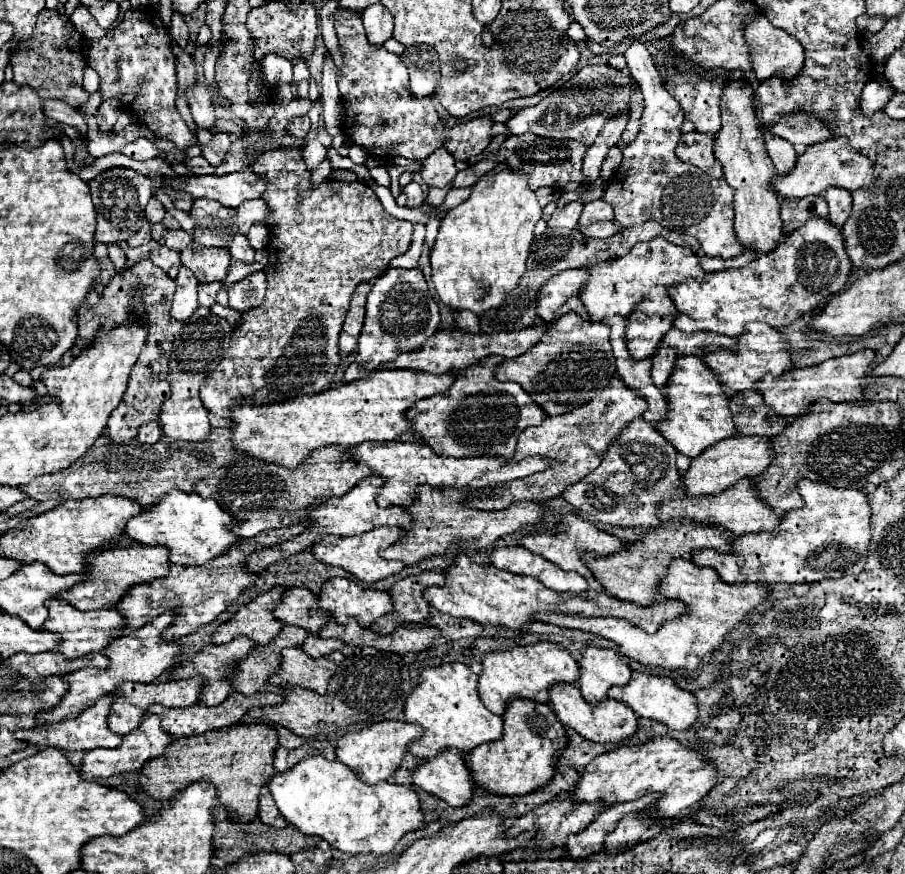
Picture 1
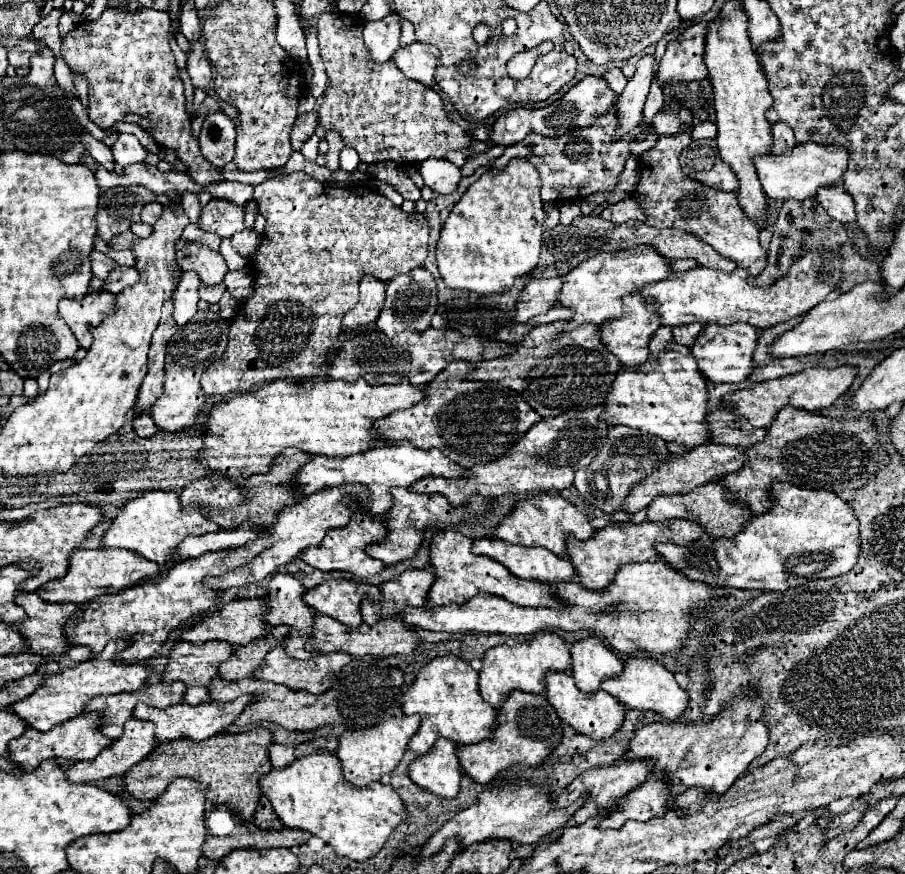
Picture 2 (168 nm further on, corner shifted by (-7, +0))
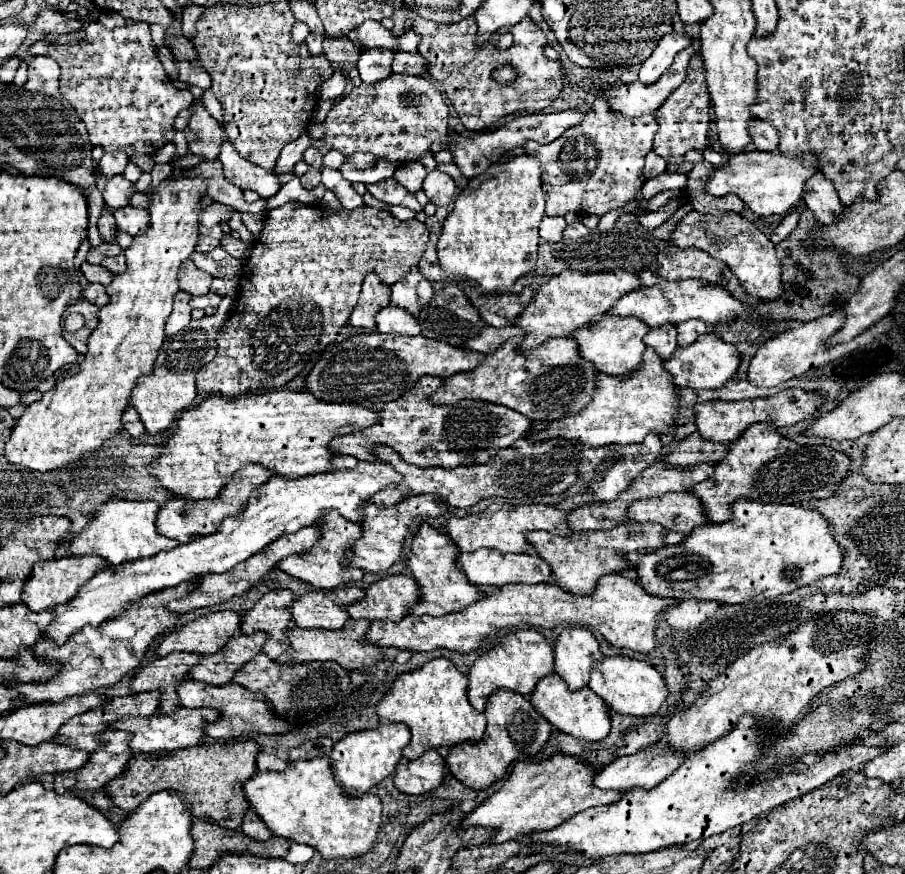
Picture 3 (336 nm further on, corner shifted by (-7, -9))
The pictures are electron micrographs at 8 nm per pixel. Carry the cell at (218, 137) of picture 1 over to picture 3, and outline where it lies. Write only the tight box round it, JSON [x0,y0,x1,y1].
[184,98,222,160]

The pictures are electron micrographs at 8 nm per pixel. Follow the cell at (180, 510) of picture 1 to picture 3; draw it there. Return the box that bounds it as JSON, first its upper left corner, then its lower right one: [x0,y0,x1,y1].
[70,500,176,564]

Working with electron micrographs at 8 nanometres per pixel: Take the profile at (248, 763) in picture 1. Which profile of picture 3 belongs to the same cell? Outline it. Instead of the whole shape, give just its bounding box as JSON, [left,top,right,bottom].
[104,740,260,828]

